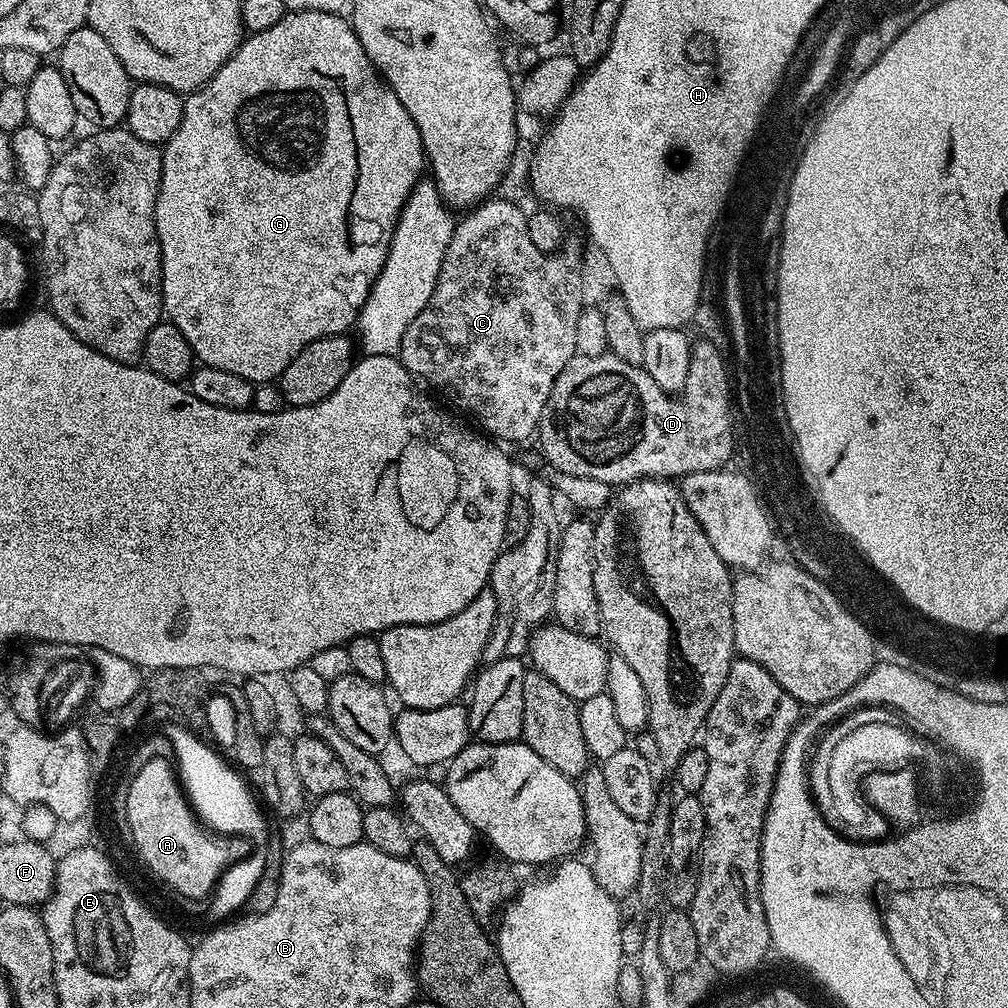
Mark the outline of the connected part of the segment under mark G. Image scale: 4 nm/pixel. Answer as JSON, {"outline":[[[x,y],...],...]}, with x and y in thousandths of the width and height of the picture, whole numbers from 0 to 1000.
{"outline":[[[286,12],[280,18],[280,22],[275,22],[273,26],[268,26],[268,30],[249,33],[239,43],[238,49],[222,63],[210,74],[209,79],[201,87],[195,87],[183,99],[183,116],[173,129],[173,133],[168,137],[167,142],[162,144],[161,169],[159,170],[159,191],[155,201],[155,231],[159,237],[159,247],[161,248],[161,292],[163,293],[163,309],[166,316],[174,325],[181,327],[185,339],[188,339],[190,352],[199,362],[204,364],[215,364],[216,367],[228,368],[236,371],[236,374],[246,376],[252,380],[264,381],[277,378],[279,371],[288,363],[288,359],[295,351],[302,346],[308,339],[318,337],[324,333],[335,333],[346,328],[345,324],[354,320],[359,304],[369,287],[369,281],[375,276],[379,264],[385,255],[385,249],[389,243],[389,233],[393,230],[393,221],[397,219],[397,212],[401,209],[402,202],[409,195],[409,189],[418,182],[419,176],[423,171],[423,156],[419,137],[415,133],[415,125],[411,125],[411,117],[403,113],[403,105],[395,101],[391,89],[387,89],[381,78],[374,71],[367,62],[363,50],[359,50],[359,42],[355,42],[353,31],[349,29],[348,23],[340,15],[331,12]]]}

